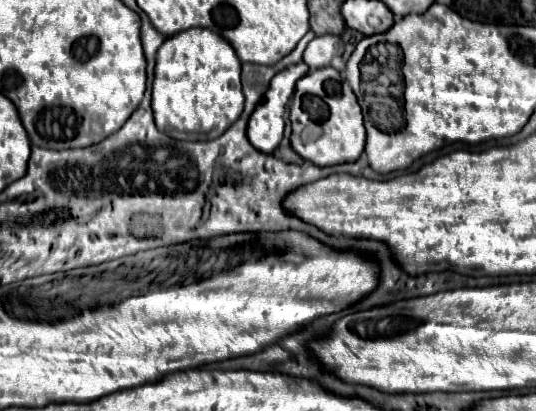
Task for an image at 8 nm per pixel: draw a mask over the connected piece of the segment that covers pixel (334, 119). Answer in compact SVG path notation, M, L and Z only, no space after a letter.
M331 66L307 72L297 82L291 100L291 128L293 150L315 166L355 162L365 148L365 126L357 98L341 72Z

